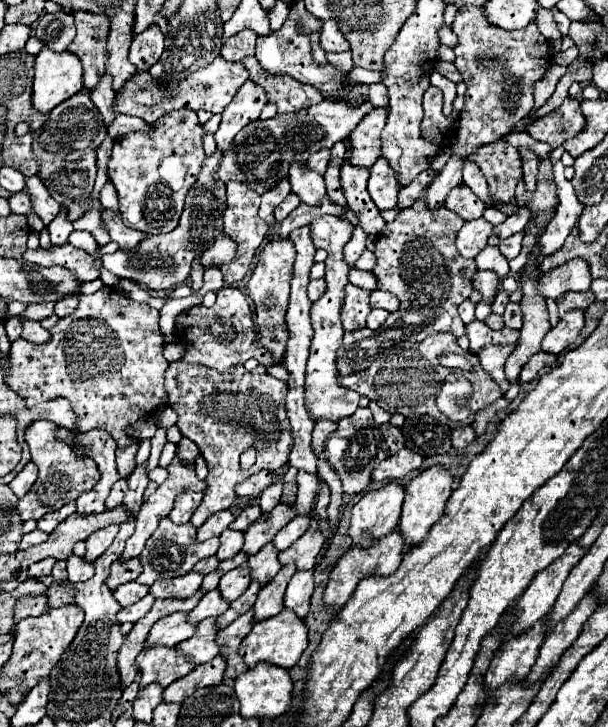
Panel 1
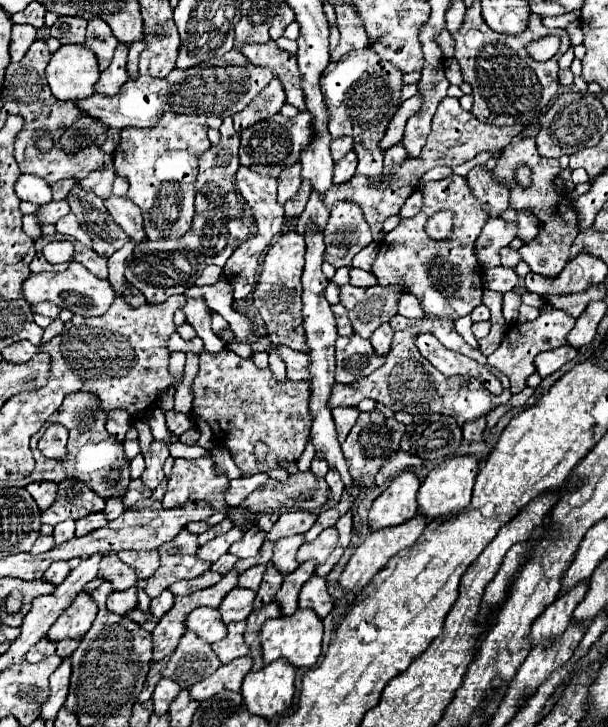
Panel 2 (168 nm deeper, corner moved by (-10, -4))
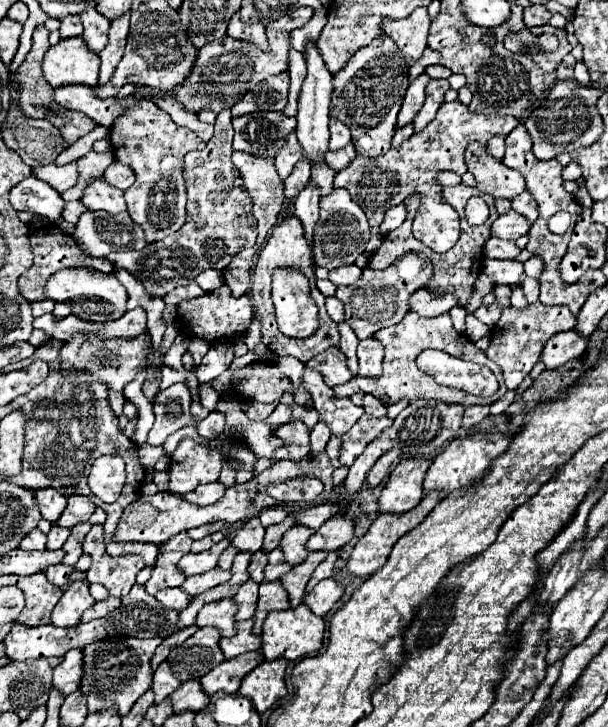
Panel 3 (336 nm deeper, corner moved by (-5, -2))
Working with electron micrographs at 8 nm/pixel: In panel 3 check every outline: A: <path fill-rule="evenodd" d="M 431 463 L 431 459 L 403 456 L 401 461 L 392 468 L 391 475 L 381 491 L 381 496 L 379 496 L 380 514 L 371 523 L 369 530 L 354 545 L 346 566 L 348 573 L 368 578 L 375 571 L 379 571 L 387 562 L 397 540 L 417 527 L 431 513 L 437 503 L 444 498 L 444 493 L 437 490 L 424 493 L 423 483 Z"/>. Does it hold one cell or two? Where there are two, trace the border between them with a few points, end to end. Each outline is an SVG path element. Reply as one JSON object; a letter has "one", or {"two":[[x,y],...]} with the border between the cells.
{"A":{"two":[[426,493],[407,512],[386,512],[380,514]]}}

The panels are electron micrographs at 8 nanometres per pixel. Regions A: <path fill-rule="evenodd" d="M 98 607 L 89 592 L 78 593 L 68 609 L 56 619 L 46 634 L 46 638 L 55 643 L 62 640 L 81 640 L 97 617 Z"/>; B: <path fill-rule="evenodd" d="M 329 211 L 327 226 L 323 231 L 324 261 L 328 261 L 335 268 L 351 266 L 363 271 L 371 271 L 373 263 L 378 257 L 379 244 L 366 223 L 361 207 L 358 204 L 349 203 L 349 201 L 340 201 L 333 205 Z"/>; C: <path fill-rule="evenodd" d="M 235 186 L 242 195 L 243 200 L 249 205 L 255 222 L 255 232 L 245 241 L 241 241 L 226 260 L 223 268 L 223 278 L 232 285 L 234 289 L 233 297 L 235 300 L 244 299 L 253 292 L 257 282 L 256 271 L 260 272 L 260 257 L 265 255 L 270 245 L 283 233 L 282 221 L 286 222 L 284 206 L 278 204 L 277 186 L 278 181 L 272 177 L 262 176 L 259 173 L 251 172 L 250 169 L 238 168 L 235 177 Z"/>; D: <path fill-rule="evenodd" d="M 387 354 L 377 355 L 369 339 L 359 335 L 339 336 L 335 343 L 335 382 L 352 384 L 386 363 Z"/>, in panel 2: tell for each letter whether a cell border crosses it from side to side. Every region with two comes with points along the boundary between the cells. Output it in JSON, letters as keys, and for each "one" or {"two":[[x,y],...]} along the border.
{"A":"one","B":{"two":[[375,240],[362,248],[351,259],[351,265]]},"C":"one","D":"one"}

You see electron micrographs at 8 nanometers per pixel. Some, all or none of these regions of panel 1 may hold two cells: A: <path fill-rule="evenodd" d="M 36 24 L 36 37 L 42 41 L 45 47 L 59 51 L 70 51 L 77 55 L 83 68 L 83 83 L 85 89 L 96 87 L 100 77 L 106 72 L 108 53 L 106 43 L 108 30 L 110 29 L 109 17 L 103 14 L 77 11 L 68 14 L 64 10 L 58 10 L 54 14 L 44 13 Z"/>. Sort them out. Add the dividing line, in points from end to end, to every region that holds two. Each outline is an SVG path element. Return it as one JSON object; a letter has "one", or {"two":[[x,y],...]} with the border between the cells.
{"A":{"two":[[73,14],[76,33],[66,47],[67,50]]}}

